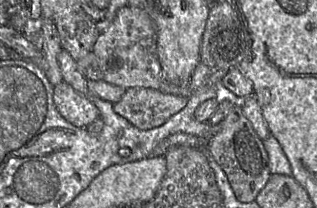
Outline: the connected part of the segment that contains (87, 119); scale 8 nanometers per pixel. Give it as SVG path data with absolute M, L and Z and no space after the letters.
M65 82L54 86L53 100L59 113L76 127L85 128L100 119L99 110L91 99Z

